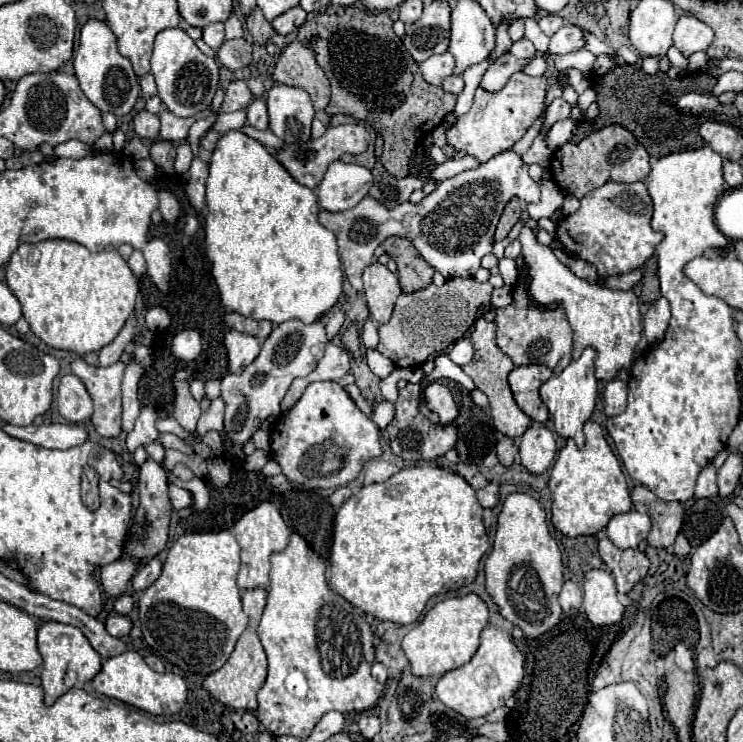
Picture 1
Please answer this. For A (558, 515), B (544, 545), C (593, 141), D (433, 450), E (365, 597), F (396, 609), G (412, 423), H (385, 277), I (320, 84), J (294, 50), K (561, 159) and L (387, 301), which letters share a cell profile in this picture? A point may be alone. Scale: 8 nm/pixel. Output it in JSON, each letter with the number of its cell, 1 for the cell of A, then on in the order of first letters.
{"A":1,"B":2,"C":3,"D":4,"E":5,"F":5,"G":4,"H":6,"I":7,"J":7,"K":3,"L":6}

